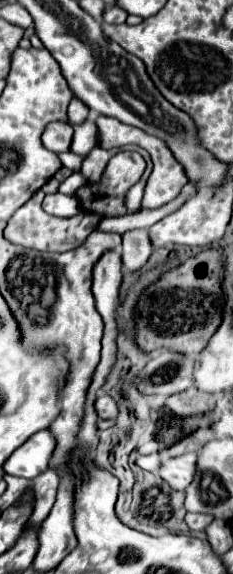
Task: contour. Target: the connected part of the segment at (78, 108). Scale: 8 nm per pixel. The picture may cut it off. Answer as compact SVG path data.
M73 97L71 103L69 103L69 121L71 121L71 125L83 123L87 117L89 117L89 107L83 101L79 101L77 97Z

